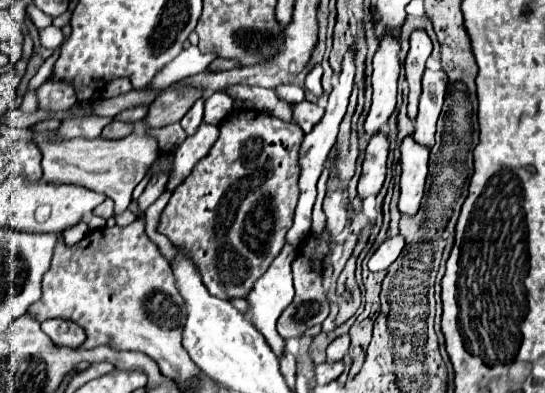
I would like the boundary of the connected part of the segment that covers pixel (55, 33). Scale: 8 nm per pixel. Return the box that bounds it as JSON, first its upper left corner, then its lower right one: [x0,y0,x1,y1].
[39,26,63,50]

